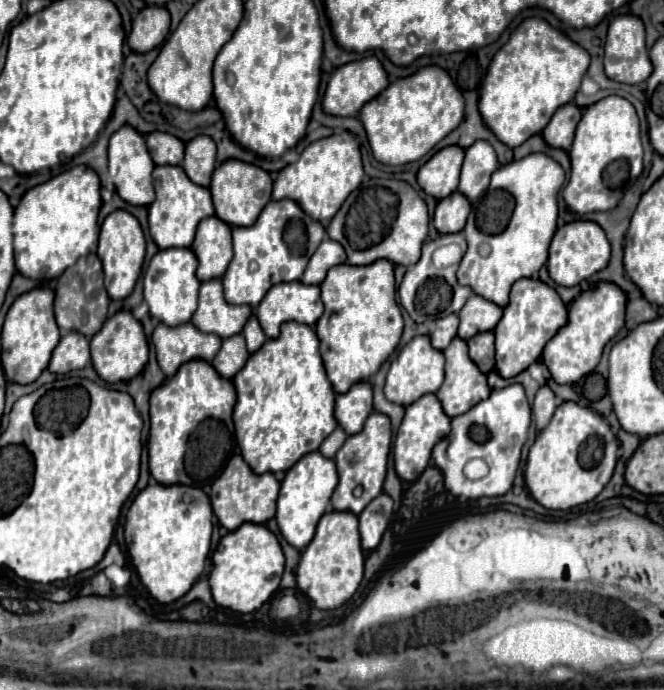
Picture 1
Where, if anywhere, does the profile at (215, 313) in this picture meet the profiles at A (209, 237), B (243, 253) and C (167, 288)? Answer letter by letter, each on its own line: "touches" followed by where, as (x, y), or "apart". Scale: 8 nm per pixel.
A: touches (212, 279)
B: touches (233, 303)
C: touches (197, 302)

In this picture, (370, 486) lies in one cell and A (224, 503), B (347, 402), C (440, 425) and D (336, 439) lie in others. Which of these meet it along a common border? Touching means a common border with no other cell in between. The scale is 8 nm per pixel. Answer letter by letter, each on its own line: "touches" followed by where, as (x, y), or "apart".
A: apart
B: touches (363, 425)
C: touches (392, 444)
D: touches (340, 447)

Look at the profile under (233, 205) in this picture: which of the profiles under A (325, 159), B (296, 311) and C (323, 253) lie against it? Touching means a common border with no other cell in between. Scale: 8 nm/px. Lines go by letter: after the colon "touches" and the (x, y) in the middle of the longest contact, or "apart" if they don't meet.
A: touches (272, 186)
B: apart
C: apart

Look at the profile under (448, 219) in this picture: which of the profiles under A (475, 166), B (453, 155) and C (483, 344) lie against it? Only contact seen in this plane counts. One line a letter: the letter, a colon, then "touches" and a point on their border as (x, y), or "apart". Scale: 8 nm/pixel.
A: touches (464, 195)
B: touches (447, 195)
C: apart

